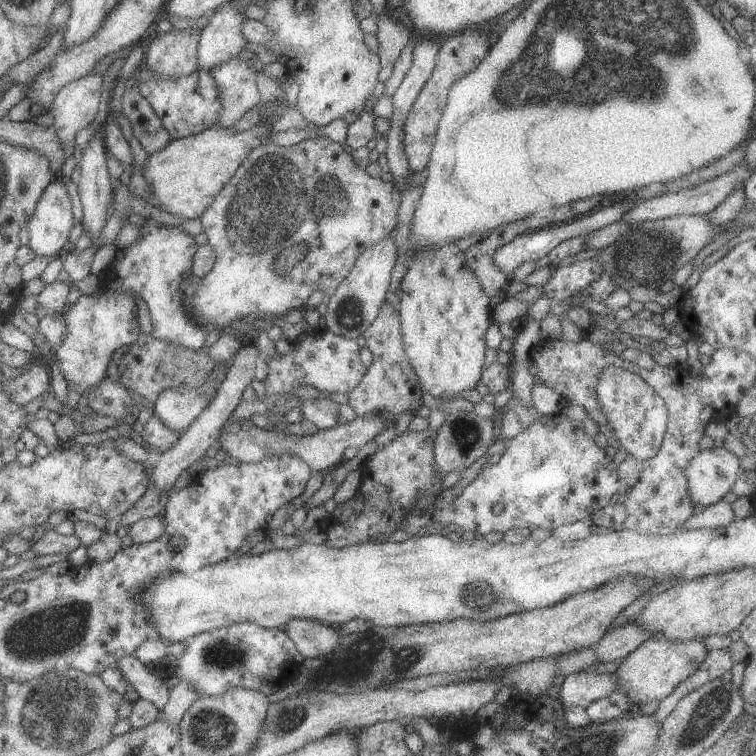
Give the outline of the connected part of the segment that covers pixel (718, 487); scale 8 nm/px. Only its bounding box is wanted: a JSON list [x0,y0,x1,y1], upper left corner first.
[687,443,743,506]

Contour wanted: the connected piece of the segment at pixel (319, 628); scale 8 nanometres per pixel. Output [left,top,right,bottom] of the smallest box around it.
[281,618,340,658]

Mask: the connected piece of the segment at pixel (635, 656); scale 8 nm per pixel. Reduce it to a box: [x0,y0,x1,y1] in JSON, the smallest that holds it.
[614,636,708,707]

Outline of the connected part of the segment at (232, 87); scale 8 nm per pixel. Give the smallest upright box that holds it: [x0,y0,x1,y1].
[211,57,260,127]

